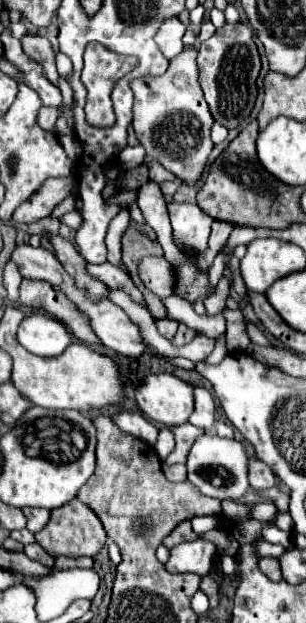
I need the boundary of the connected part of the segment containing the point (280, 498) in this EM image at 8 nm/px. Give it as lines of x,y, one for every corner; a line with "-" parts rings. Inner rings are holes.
279,487
266,489
266,491
263,491
263,496
270,499
275,505
280,505
281,511
288,511
290,495
281,491

